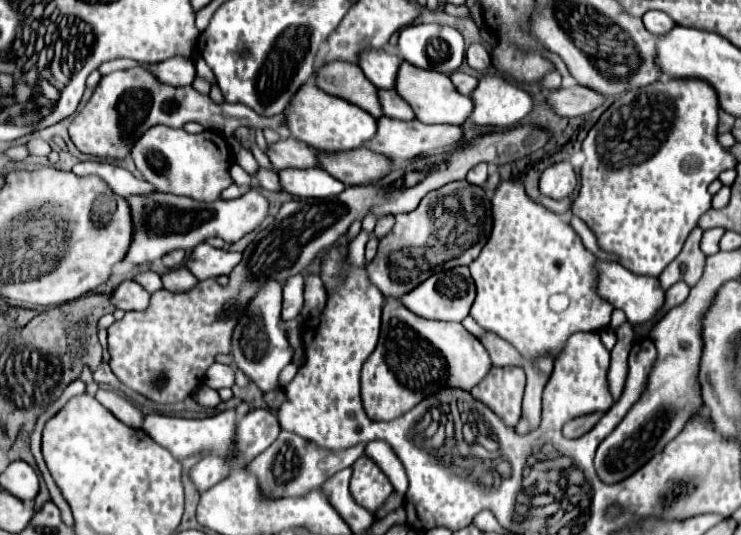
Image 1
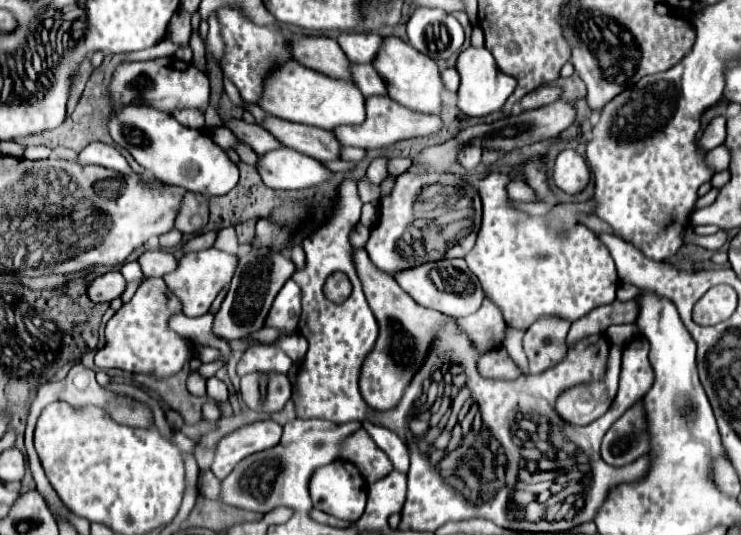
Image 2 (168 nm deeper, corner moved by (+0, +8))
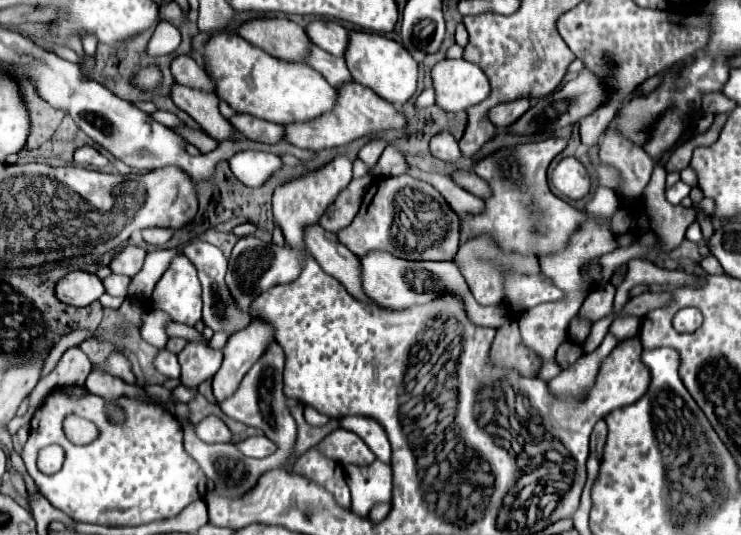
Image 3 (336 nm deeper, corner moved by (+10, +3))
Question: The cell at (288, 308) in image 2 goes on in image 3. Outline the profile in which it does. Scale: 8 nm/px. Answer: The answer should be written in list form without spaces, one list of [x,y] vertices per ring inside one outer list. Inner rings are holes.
[[[253,318],[251,326],[233,334],[223,348],[223,362],[217,374],[213,376],[213,396],[217,404],[229,398],[241,378],[249,372],[253,362],[267,350],[267,344],[273,342],[273,328],[265,322]]]

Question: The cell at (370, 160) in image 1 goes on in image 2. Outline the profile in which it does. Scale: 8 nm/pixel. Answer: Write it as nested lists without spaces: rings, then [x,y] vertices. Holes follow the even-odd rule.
[[[267,117],[261,123],[269,133],[273,133],[285,147],[291,147],[303,155],[309,155],[317,161],[339,161],[341,159],[341,143],[333,133],[325,129],[315,129],[309,125],[295,125],[291,121],[283,121],[277,117]]]

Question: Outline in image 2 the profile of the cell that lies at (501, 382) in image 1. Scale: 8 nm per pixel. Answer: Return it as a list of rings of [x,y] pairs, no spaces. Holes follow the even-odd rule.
[[[495,349],[495,353],[485,353],[479,357],[477,369],[483,377],[487,379],[503,379],[503,381],[513,381],[521,373],[513,359],[507,355],[505,349]]]

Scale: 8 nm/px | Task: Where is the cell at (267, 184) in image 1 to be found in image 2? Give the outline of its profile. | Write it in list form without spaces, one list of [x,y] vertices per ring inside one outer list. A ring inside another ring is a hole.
[[[239,145],[235,151],[239,153],[239,157],[241,157],[241,161],[243,161],[243,163],[249,163],[249,165],[253,165],[253,167],[257,165],[259,155],[257,155],[251,147],[247,147],[247,145]]]

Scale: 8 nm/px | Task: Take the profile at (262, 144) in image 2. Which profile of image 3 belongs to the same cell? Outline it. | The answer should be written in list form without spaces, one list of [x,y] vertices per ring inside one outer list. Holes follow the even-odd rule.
[[[175,82],[171,86],[171,100],[175,102],[177,108],[187,112],[217,142],[227,140],[233,134],[233,126],[221,116],[217,108],[219,104],[217,94],[189,88]]]

